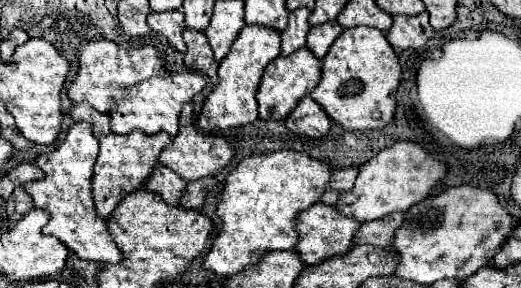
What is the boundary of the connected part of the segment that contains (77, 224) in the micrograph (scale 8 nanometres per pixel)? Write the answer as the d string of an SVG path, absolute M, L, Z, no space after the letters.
M78 122L68 130L68 136L60 144L60 148L36 158L36 166L46 174L46 178L40 182L28 182L24 188L38 208L50 212L50 222L44 226L44 234L56 236L82 260L100 264L120 264L124 258L122 250L114 244L106 228L106 220L96 214L96 204L92 196L92 174L96 154L96 136L88 130L86 122Z

